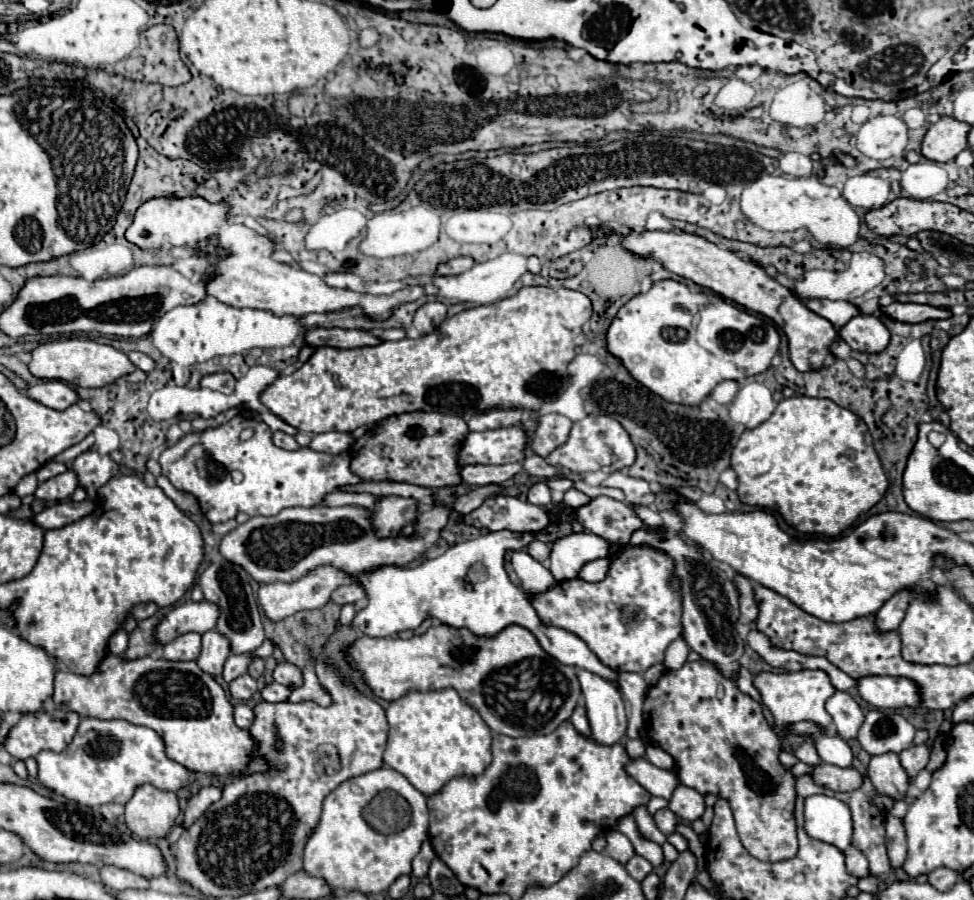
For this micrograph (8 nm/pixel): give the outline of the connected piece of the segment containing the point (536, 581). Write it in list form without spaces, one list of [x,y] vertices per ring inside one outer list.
[[[518,550],[512,554],[512,566],[514,566],[526,594],[538,594],[556,584],[552,572],[548,568],[544,568],[538,560],[534,560],[526,550]]]

